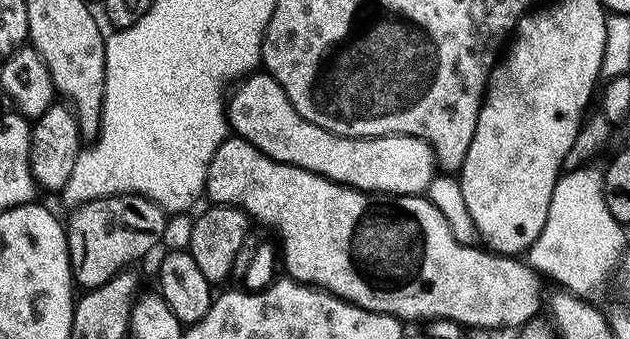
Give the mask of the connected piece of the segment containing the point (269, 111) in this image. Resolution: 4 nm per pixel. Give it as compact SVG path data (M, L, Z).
M265 73L247 75L229 92L228 127L237 138L246 139L256 145L260 153L276 161L308 169L357 191L421 195L436 174L434 151L423 139L411 135L349 139L347 135L320 129L320 125L312 125L312 121L304 121L304 117L296 113L292 101L288 101L288 93L284 93L280 84Z

